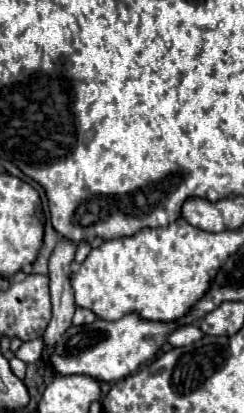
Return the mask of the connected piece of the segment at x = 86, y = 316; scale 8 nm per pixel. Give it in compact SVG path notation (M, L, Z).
M79 307L79 309L75 311L75 317L73 317L73 325L87 325L87 323L93 323L95 319L97 319L97 317L95 317L95 313L93 313L93 311Z

